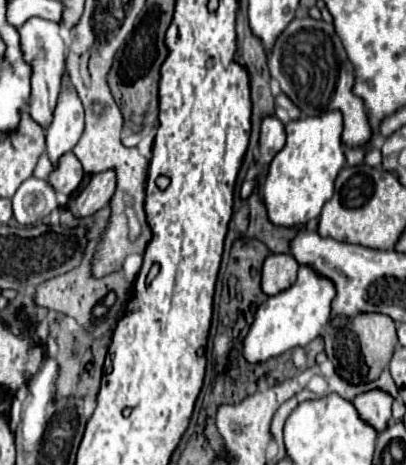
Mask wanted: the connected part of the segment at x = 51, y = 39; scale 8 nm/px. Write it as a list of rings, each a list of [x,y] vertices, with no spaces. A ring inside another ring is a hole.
[[[30,17],[22,27],[18,27],[20,33],[20,51],[24,61],[32,67],[32,93],[30,93],[30,115],[34,121],[38,121],[44,129],[50,123],[52,109],[56,105],[58,89],[60,89],[60,75],[66,69],[66,45],[58,33],[58,25],[52,21],[44,21],[40,17]]]

